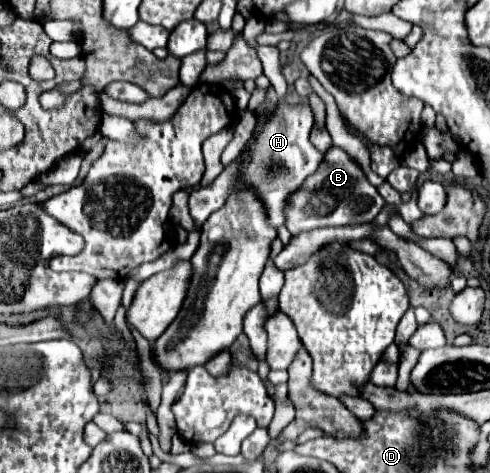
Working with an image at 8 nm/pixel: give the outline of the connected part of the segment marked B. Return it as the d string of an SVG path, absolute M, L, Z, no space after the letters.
M330 146L324 152L324 160L298 192L288 200L286 208L286 228L292 236L300 232L324 228L324 226L346 226L346 224L364 224L372 222L386 202L378 190L368 182L360 164L342 148Z

